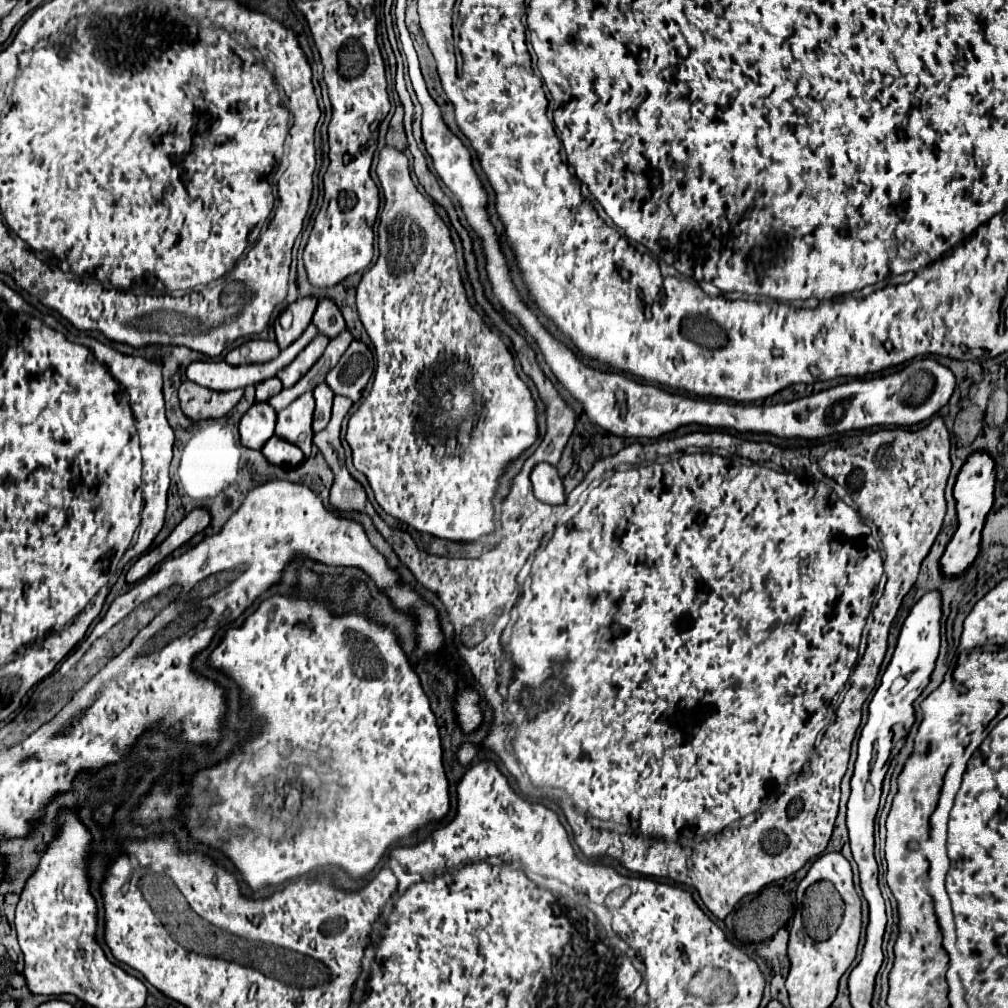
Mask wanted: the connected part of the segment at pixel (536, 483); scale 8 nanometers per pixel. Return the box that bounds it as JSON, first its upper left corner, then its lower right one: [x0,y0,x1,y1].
[533,463,565,505]

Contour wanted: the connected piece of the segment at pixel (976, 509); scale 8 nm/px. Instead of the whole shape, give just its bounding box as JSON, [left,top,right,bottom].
[941,453,995,577]

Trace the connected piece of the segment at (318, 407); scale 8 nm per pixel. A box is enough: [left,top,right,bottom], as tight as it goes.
[313,383,333,431]

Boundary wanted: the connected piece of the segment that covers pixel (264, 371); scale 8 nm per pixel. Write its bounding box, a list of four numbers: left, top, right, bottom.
[187,323,317,391]

